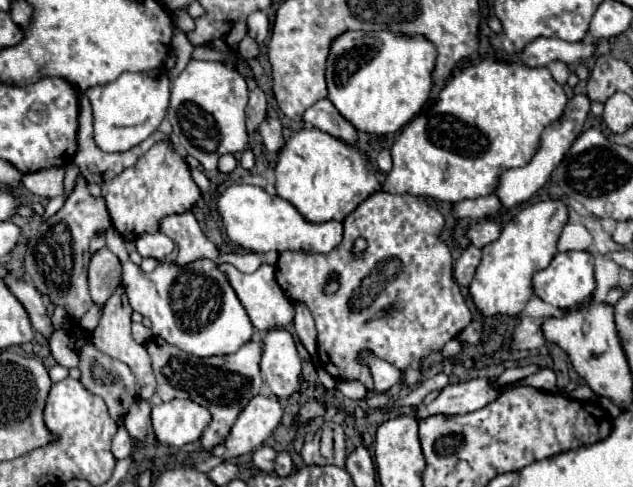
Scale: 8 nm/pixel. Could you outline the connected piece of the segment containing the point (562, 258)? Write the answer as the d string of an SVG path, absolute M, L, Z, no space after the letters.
M568 251L558 253L552 263L534 275L534 291L536 295L556 307L570 309L582 301L586 301L592 291L596 289L594 283L594 257L588 251Z

